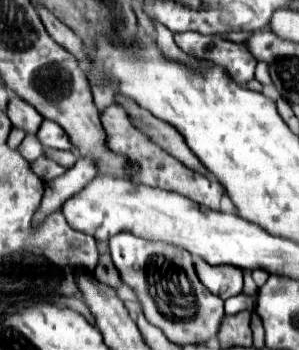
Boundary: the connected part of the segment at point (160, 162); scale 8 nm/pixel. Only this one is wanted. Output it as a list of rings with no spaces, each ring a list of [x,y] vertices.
[[[110,105],[104,113],[102,113],[102,125],[106,129],[108,135],[108,149],[116,151],[124,157],[128,157],[128,161],[136,163],[140,169],[132,175],[132,181],[150,185],[150,187],[160,187],[160,189],[168,189],[168,191],[176,191],[204,207],[212,207],[214,211],[220,211],[220,199],[224,195],[224,189],[218,181],[208,181],[206,177],[202,177],[198,171],[188,169],[186,165],[182,165],[178,159],[174,159],[172,155],[168,155],[166,151],[162,151],[158,145],[154,145],[142,131],[138,131],[126,111],[120,105]]]

